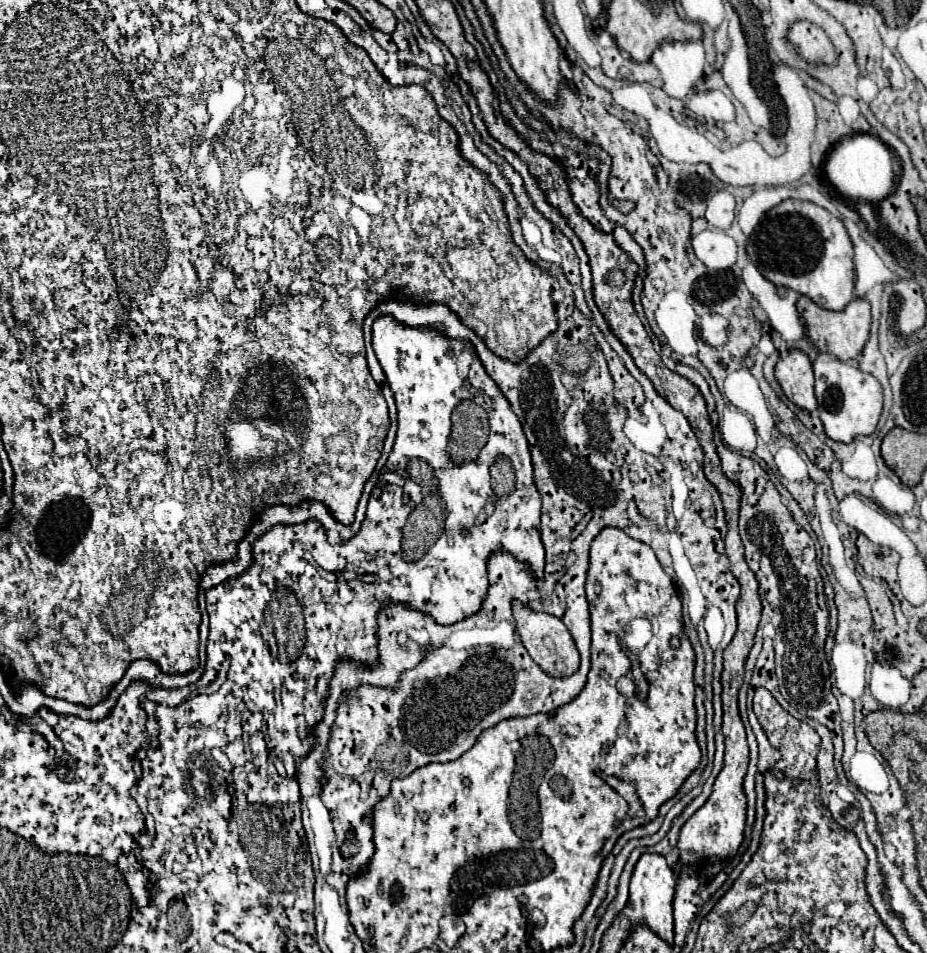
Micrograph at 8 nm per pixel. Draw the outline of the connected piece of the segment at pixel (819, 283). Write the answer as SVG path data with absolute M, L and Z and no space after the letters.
M784 200L754 228L746 252L760 274L776 286L808 296L820 308L840 312L852 302L854 248L838 216L806 200Z

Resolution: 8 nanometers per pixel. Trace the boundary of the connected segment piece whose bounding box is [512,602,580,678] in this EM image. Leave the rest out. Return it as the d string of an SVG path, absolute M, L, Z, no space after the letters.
M514 602L512 608L514 608L516 632L520 634L520 640L528 650L530 658L552 678L564 678L564 676L576 674L580 668L580 656L564 622L546 612L530 612L524 604L518 604L518 602Z

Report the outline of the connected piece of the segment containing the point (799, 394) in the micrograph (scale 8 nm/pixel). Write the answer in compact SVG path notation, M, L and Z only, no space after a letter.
M792 350L792 352L784 354L778 360L774 374L782 386L784 396L792 404L796 404L798 408L804 408L808 412L816 410L812 364L804 352Z

